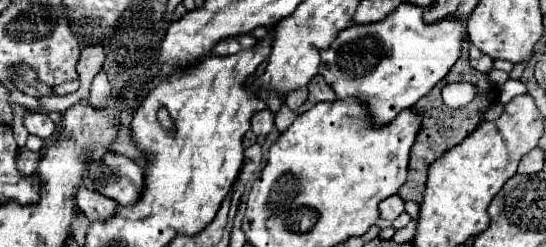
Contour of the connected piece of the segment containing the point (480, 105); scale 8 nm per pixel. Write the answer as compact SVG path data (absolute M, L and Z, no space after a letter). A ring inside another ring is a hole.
M466 40L462 44L462 56L458 58L458 62L452 66L452 70L448 72L448 76L444 76L442 82L438 82L428 96L420 98L420 102L416 102L414 106L414 112L422 116L422 126L420 126L420 132L416 136L416 142L410 150L410 162L408 162L408 180L402 184L402 188L398 190L400 198L404 198L404 202L412 200L412 202L420 202L422 198L422 192L424 192L424 186L426 186L426 174L428 174L428 168L430 164L440 158L446 150L450 150L452 146L456 146L460 140L464 140L468 134L474 132L474 128L482 122L482 114L486 110L490 110L490 106L498 100L498 88L488 80L488 74L482 74L478 70L474 70L468 62L468 48L470 48L470 42ZM448 82L470 82L476 86L476 96L470 104L462 106L462 108L448 108L444 102L442 102L442 96L440 96L440 90L444 84Z

